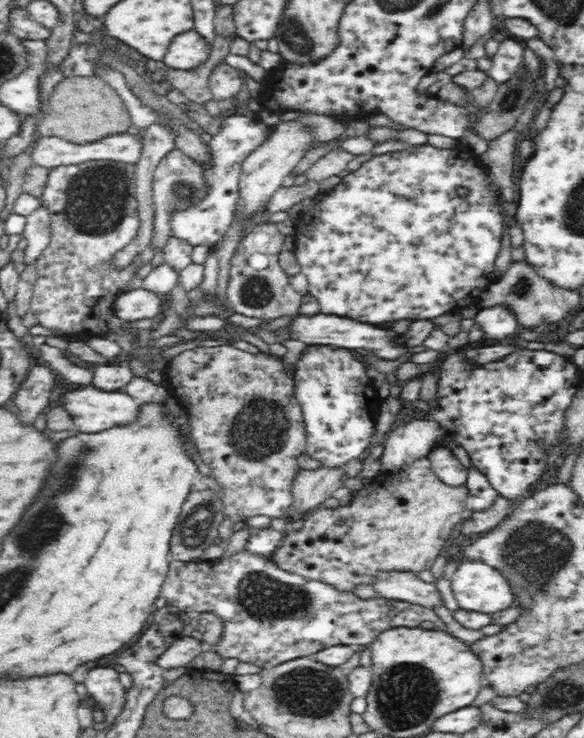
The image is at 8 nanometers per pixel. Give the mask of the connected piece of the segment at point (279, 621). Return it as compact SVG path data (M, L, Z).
M250 549L226 555L217 561L176 562L170 561L161 584L159 595L166 598L168 606L186 613L212 611L223 621L223 630L216 643L206 645L205 650L218 654L222 660L238 658L240 662L254 664L258 668L269 669L289 660L313 657L328 647L346 645L362 648L372 644L385 630L390 628L418 628L421 622L432 622L433 629L446 631L444 622L433 610L417 604L379 597L362 600L355 594L335 592L321 582L308 582L299 576L278 570L267 556Z

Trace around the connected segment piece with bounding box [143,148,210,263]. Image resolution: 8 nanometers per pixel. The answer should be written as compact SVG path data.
M176 148L160 160L155 166L152 181L153 194L153 215L152 215L152 232L149 236L148 244L143 250L145 263L150 263L152 258L168 246L170 238L174 236L172 222L174 214L186 212L190 208L200 206L208 194L210 194L210 183L208 183L208 171L206 166L200 164L194 158L188 156L184 151Z

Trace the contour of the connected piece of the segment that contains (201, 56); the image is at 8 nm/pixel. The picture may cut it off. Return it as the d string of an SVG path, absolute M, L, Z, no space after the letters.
M196 31L178 36L172 46L163 62L176 70L194 70L205 66L214 52L212 41Z

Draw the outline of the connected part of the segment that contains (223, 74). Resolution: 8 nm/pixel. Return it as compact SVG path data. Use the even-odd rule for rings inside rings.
M219 63L209 79L211 93L216 101L236 98L245 83L245 75L225 63Z

